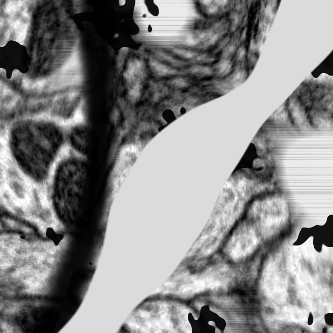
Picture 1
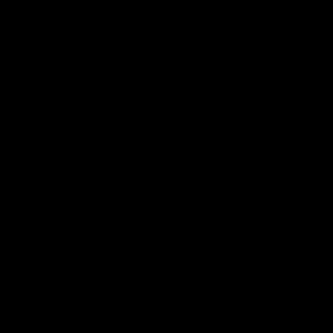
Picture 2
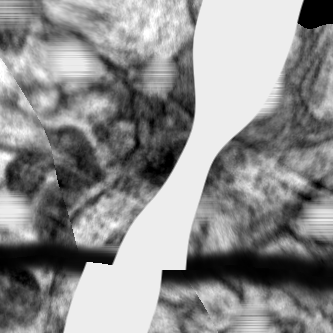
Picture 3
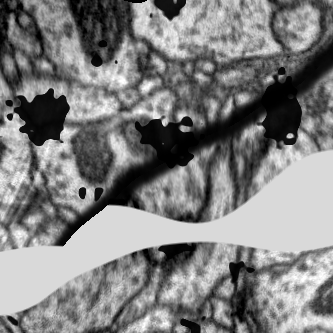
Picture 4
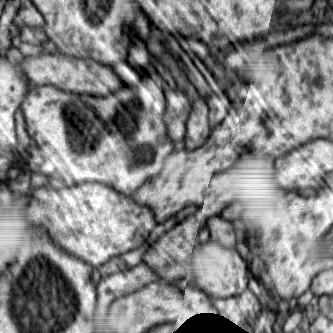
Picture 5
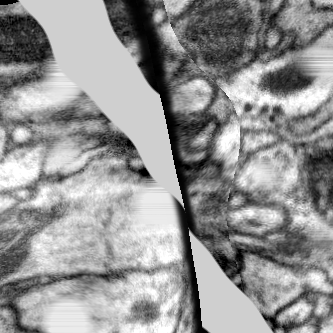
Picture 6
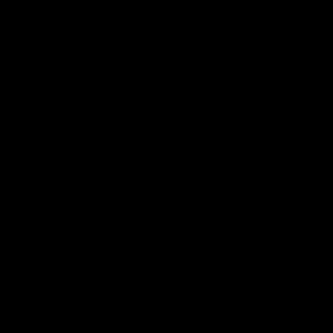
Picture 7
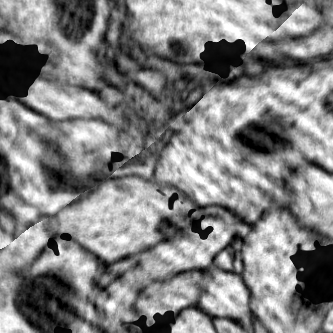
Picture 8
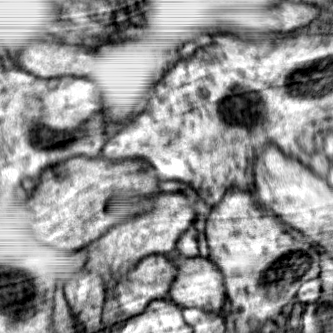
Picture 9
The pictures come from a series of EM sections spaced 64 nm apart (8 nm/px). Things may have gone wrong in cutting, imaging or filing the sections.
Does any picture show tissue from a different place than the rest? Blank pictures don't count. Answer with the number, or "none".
6

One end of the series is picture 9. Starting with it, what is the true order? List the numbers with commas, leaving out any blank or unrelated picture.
9, 8, 5, 4, 3, 1

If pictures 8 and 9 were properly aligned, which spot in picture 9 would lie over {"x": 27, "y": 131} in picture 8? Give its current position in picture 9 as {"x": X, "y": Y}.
{"x": 13, "y": 87}

